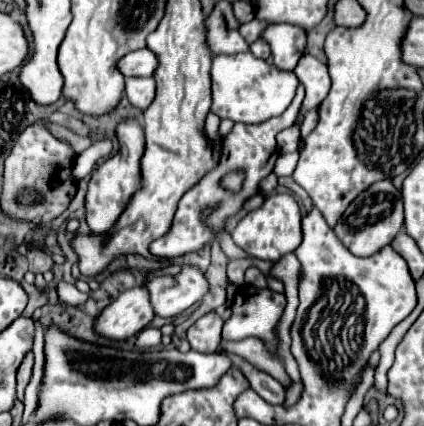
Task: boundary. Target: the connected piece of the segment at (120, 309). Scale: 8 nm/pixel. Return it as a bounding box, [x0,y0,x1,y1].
[93,288,153,340]

